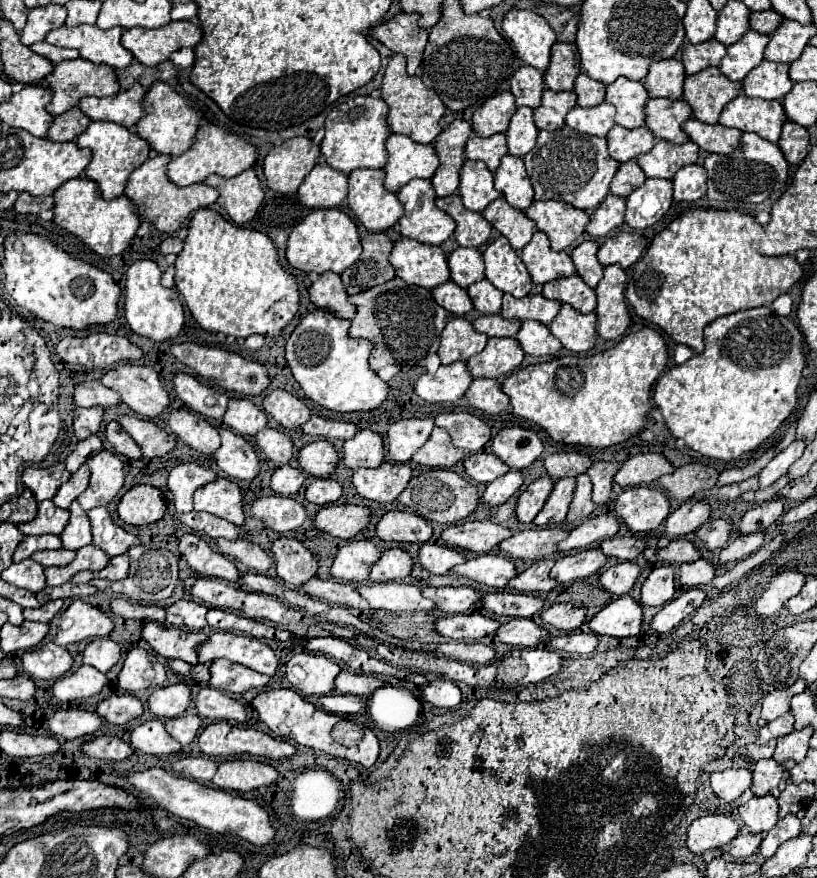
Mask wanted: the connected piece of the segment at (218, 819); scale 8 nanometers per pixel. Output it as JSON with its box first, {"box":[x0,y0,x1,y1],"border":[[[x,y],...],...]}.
{"box":[129,767,275,847],"border":[[[157,767],[147,769],[143,773],[131,773],[129,783],[137,791],[141,791],[143,795],[149,795],[155,803],[163,805],[169,813],[189,819],[189,821],[195,821],[197,825],[201,825],[213,833],[237,835],[255,847],[269,845],[275,839],[275,829],[269,821],[267,811],[261,805],[257,805],[257,801],[253,801],[253,799],[235,797],[235,795],[225,793],[221,789],[205,787],[205,785],[199,785],[197,781],[191,781],[191,779],[175,777],[175,775],[171,775],[163,769],[157,769]]]}

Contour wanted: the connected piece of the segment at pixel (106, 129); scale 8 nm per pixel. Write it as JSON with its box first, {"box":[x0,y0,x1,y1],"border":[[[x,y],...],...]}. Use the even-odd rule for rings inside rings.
{"box":[77,121,151,201],"border":[[[93,121],[79,137],[77,137],[77,145],[79,147],[87,147],[91,149],[91,163],[85,169],[85,177],[95,181],[99,185],[101,195],[109,201],[115,197],[123,195],[127,177],[147,161],[151,147],[145,145],[143,139],[139,139],[133,131],[117,125],[117,123],[109,123],[109,121]]]}

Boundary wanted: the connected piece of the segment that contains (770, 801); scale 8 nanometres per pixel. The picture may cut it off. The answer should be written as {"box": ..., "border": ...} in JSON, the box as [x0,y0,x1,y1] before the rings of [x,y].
{"box":[739,793,779,833],"border":[[[771,793],[763,797],[753,797],[749,803],[739,807],[739,817],[753,833],[767,833],[775,827],[779,819],[777,797]]]}

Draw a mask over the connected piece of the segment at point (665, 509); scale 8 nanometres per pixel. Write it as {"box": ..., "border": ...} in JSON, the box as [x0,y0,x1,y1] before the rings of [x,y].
{"box":[615,487,671,533],"border":[[[633,487],[623,491],[615,503],[617,517],[633,533],[649,533],[655,531],[671,513],[669,497],[651,487]]]}

